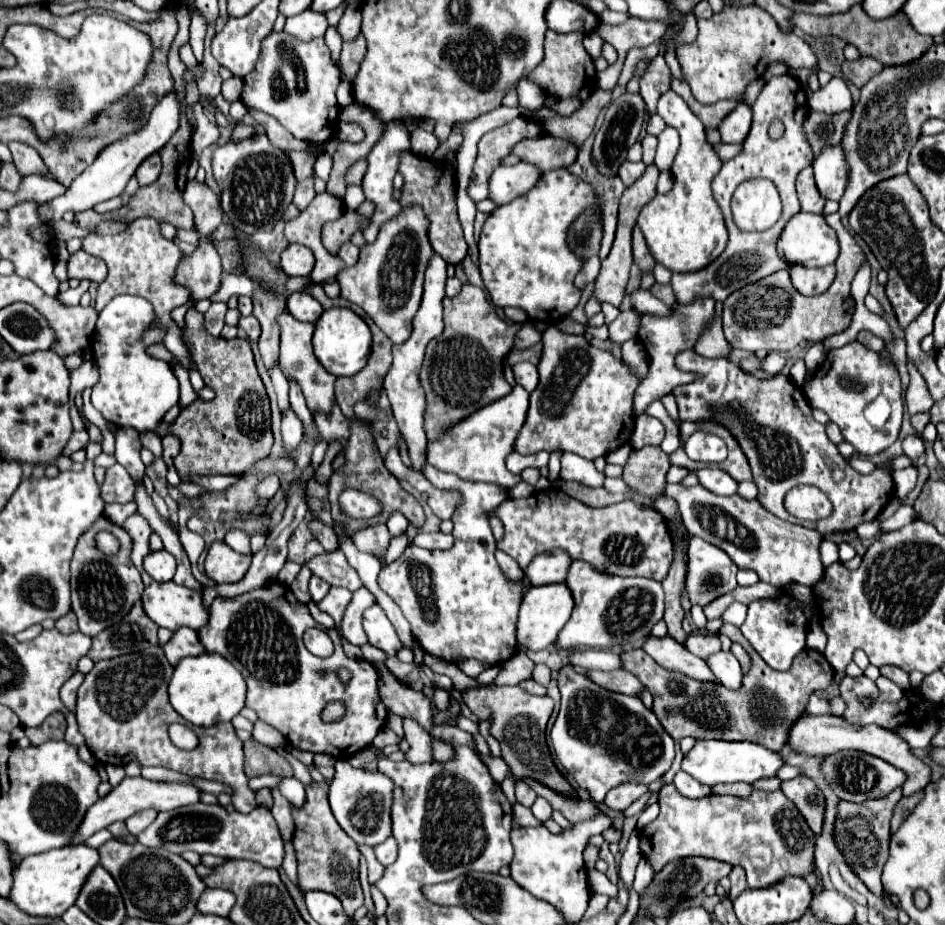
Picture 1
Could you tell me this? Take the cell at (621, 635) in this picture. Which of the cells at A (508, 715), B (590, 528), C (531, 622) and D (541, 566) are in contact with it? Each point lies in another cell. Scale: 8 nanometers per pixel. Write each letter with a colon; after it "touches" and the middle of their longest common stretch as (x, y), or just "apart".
A: apart
B: touches (615, 574)
C: touches (570, 613)
D: touches (567, 571)

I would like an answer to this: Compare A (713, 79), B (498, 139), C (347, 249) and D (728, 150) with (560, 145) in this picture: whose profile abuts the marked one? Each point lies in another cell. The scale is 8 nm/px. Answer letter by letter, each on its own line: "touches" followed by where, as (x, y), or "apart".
A: apart
B: touches (516, 143)
C: apart
D: apart

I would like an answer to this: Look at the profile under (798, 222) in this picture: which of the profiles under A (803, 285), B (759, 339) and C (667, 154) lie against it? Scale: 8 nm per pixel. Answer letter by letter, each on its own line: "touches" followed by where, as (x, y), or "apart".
A: touches (811, 267)
B: touches (836, 236)
C: apart

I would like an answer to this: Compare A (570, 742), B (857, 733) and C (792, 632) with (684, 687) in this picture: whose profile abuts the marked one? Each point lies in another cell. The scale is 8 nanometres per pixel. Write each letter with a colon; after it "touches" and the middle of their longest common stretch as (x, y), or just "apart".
A: touches (662, 725)
B: touches (791, 726)
C: touches (763, 658)

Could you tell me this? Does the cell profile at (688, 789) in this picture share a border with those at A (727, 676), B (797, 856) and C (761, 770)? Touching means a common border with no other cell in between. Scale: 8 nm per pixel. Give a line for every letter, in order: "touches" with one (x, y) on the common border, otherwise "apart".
A: apart
B: touches (685, 795)
C: touches (695, 778)

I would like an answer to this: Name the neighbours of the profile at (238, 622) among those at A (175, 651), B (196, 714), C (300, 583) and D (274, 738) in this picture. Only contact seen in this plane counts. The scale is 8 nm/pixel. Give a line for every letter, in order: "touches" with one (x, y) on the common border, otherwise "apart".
A: touches (200, 641)
B: touches (236, 668)
C: touches (296, 597)
D: touches (275, 729)

